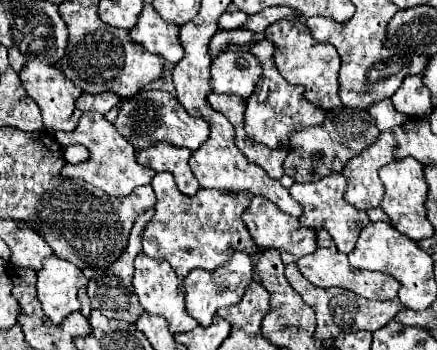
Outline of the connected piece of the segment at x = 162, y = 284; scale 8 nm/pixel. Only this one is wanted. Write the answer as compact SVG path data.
M140 253L136 257L134 265L136 265L136 271L134 271L132 287L134 287L134 293L138 295L140 305L144 307L144 311L152 313L152 315L166 317L168 323L170 323L170 333L188 333L188 331L192 331L196 327L196 321L186 313L186 307L184 307L186 289L184 289L184 283L180 281L180 277L174 273L172 265L168 261L150 259L144 253Z

